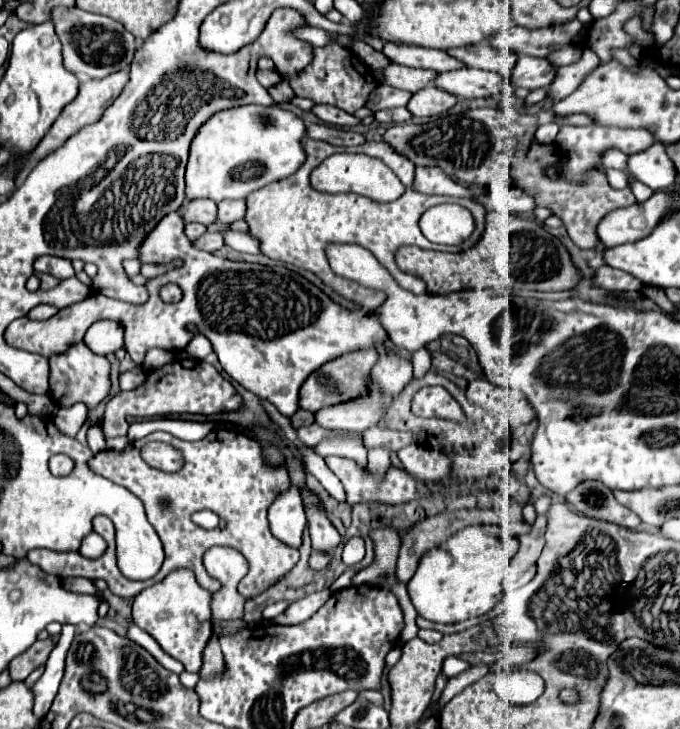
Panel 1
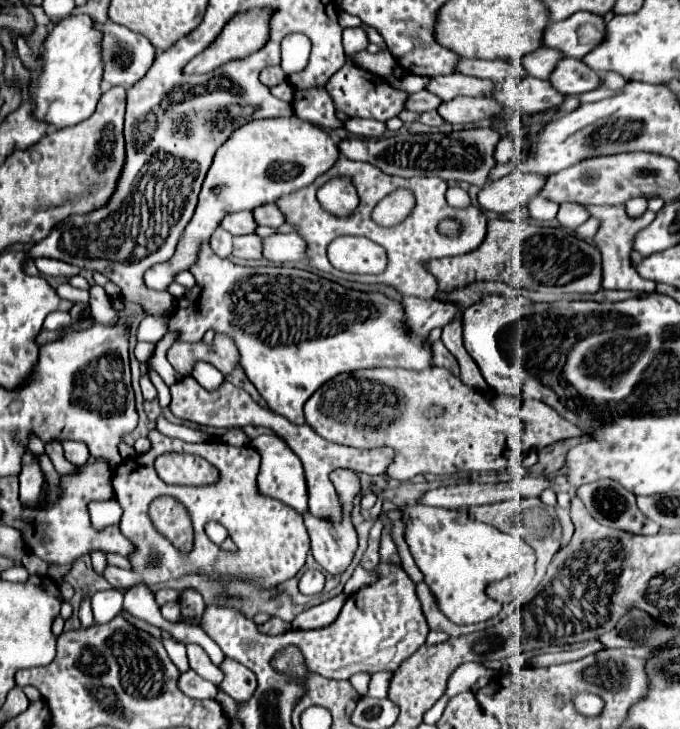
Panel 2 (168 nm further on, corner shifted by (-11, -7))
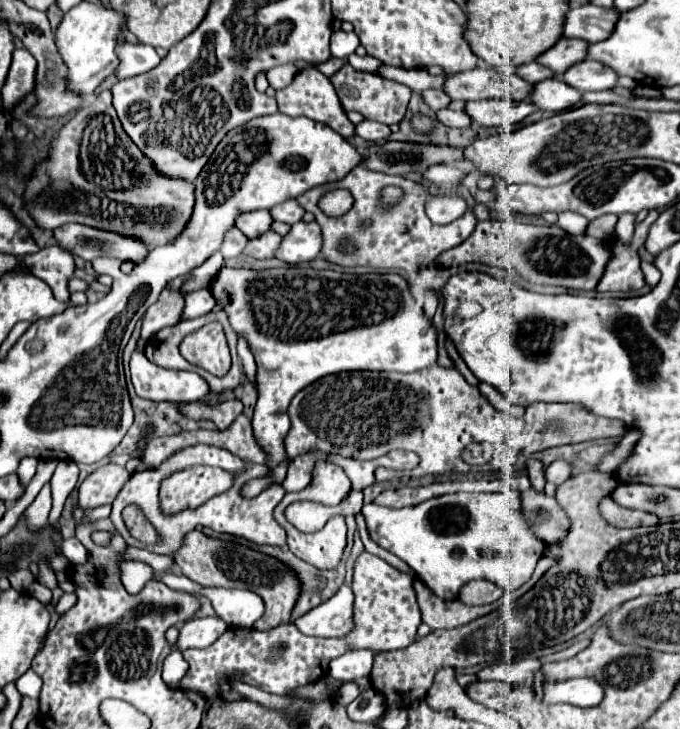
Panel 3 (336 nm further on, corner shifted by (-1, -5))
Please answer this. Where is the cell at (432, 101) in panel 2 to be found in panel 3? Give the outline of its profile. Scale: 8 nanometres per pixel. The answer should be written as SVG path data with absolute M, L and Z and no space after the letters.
M429 89L429 91L421 91L419 95L421 95L421 99L425 101L425 105L429 105L433 111L439 111L439 109L447 107L449 101L451 101L443 91L433 91L433 89Z

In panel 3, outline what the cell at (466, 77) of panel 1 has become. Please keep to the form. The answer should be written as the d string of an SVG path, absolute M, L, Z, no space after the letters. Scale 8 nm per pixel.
M559 77L543 79L541 83L533 83L533 95L529 101L543 111L565 111L569 107L575 107L581 103L581 91L565 85Z

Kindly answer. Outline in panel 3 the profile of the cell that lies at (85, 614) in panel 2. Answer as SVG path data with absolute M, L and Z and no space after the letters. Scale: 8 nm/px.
M61 461L61 467L55 469L53 477L51 477L51 491L53 491L53 509L49 515L49 525L57 527L63 505L69 497L69 493L75 489L77 485L77 475L79 469L73 461Z

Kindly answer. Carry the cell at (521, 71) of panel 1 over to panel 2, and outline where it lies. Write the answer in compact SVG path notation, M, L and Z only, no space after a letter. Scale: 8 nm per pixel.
M563 59L549 79L565 95L581 95L603 85L603 77L587 67L581 59Z

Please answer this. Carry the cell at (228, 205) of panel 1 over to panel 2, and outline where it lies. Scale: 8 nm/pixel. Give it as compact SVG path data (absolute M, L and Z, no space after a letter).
M263 205L253 211L255 219L259 225L269 225L269 227L281 227L285 223L285 215L279 211L277 205Z

